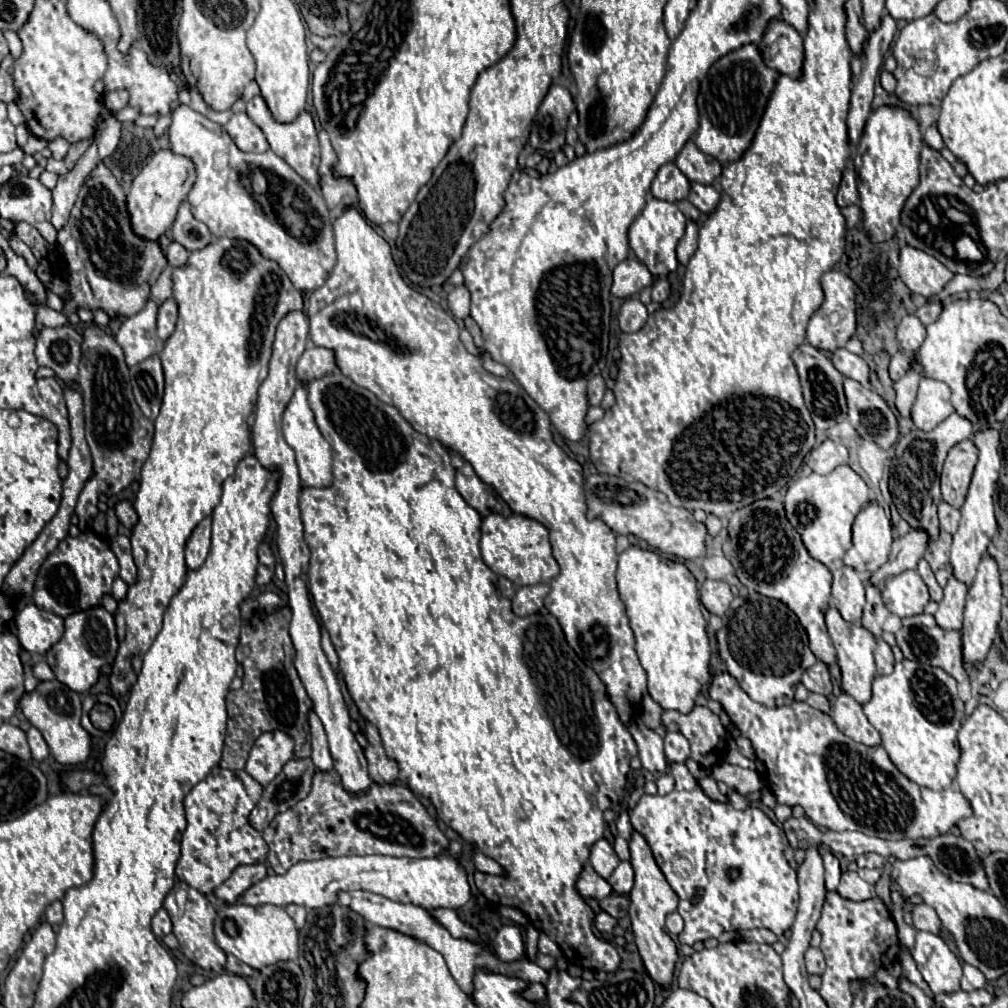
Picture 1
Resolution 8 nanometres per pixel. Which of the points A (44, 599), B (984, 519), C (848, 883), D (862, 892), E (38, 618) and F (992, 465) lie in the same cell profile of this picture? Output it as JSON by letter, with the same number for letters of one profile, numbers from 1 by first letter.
{"A":1,"B":2,"C":3,"D":3,"E":4,"F":2}

